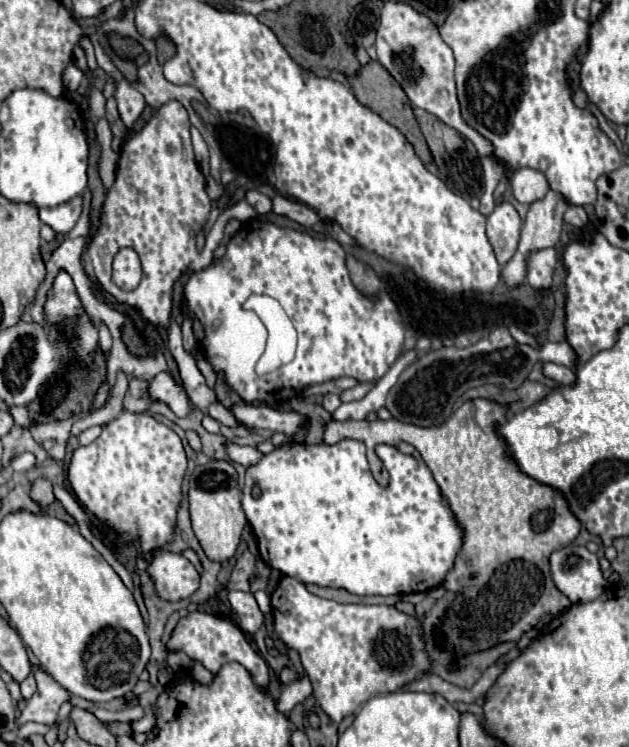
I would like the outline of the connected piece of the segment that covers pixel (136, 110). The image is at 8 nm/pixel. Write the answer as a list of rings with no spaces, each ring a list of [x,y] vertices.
[[[125,78],[119,82],[119,88],[115,92],[115,100],[119,106],[119,114],[121,120],[125,122],[127,128],[133,126],[133,122],[139,118],[139,114],[145,108],[145,98],[141,96],[141,92],[137,92]]]

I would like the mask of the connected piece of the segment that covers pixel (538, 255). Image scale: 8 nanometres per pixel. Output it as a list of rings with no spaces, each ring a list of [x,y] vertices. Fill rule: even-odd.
[[[539,250],[529,256],[529,268],[527,268],[527,282],[535,290],[549,290],[553,284],[553,268],[555,268],[557,256],[555,250]]]

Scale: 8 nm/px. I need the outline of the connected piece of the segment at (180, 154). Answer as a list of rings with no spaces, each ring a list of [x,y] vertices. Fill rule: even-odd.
[[[173,100],[161,106],[143,130],[129,134],[127,150],[123,150],[123,158],[119,158],[117,164],[115,182],[111,190],[107,190],[101,206],[101,224],[87,246],[87,256],[91,258],[97,282],[117,302],[133,306],[145,322],[153,324],[155,328],[169,330],[169,352],[177,360],[187,398],[203,412],[217,402],[217,396],[205,384],[205,378],[197,370],[193,356],[183,350],[181,332],[173,332],[175,326],[171,322],[171,298],[173,284],[185,270],[199,272],[209,264],[207,258],[199,256],[195,246],[195,236],[205,226],[209,210],[211,200],[205,192],[205,176],[201,174],[193,156],[189,116],[183,104]],[[125,246],[133,248],[143,264],[143,278],[131,292],[121,290],[111,278],[111,262],[117,250]]]

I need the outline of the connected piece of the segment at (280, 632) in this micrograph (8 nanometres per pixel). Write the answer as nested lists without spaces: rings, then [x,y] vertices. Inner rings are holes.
[[[283,576],[271,594],[271,608],[275,616],[275,636],[287,648],[299,652],[305,674],[313,684],[313,696],[319,708],[337,724],[343,718],[353,716],[371,696],[397,692],[431,670],[431,658],[425,650],[419,620],[407,616],[405,612],[399,612],[395,606],[339,604],[333,600],[319,598],[311,594],[299,580]]]

